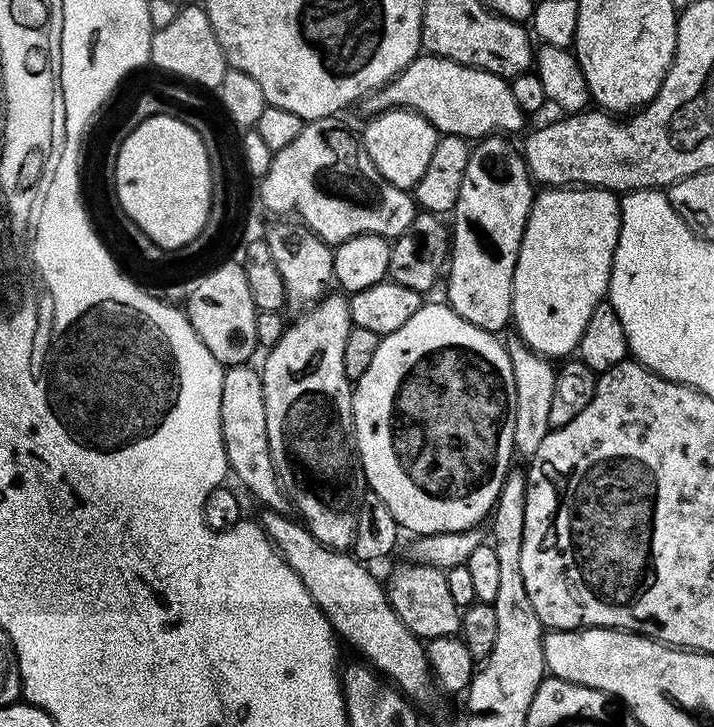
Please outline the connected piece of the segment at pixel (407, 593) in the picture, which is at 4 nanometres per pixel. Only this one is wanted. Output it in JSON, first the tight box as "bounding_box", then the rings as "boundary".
{"bounding_box":[386,562,461,642],"boundary":[[[409,562],[400,564],[386,580],[386,591],[392,608],[406,626],[406,630],[427,642],[443,636],[454,636],[460,630],[461,609],[457,608],[454,597],[446,583],[446,571],[429,564]]]}

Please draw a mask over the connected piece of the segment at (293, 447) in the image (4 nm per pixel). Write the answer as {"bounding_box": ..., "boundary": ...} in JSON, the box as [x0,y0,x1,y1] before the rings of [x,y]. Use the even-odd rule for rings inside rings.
{"bounding_box":[259,294,365,550],"boundary":[[[325,294],[311,305],[307,310],[301,311],[296,321],[289,323],[285,327],[282,338],[278,338],[278,342],[273,348],[267,349],[264,360],[264,370],[259,373],[261,386],[264,390],[265,410],[266,410],[266,435],[269,439],[269,454],[274,462],[274,470],[276,477],[280,479],[280,485],[284,488],[284,494],[288,497],[289,505],[294,509],[295,515],[301,524],[308,529],[314,539],[322,546],[334,548],[337,550],[351,549],[354,542],[354,534],[356,533],[356,523],[358,522],[358,514],[360,513],[360,501],[362,499],[362,491],[360,492],[360,484],[365,483],[364,470],[360,466],[360,454],[356,451],[356,427],[352,421],[352,394],[354,391],[353,381],[346,378],[346,369],[342,363],[342,354],[346,347],[346,334],[350,334],[350,330],[354,326],[352,323],[352,315],[350,314],[350,306],[348,305],[349,297],[344,294]]]}

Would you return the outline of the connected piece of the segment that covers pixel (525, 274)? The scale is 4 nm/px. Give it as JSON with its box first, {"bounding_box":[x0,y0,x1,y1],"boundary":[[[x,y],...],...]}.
{"bounding_box":[512,186,620,358],"boundary":[[[548,186],[532,201],[526,222],[512,287],[512,318],[515,335],[538,355],[568,358],[579,349],[582,330],[590,314],[608,294],[614,250],[620,233],[620,196],[606,188]]]}

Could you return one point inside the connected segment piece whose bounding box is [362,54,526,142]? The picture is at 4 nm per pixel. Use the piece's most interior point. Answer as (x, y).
(458, 100)

